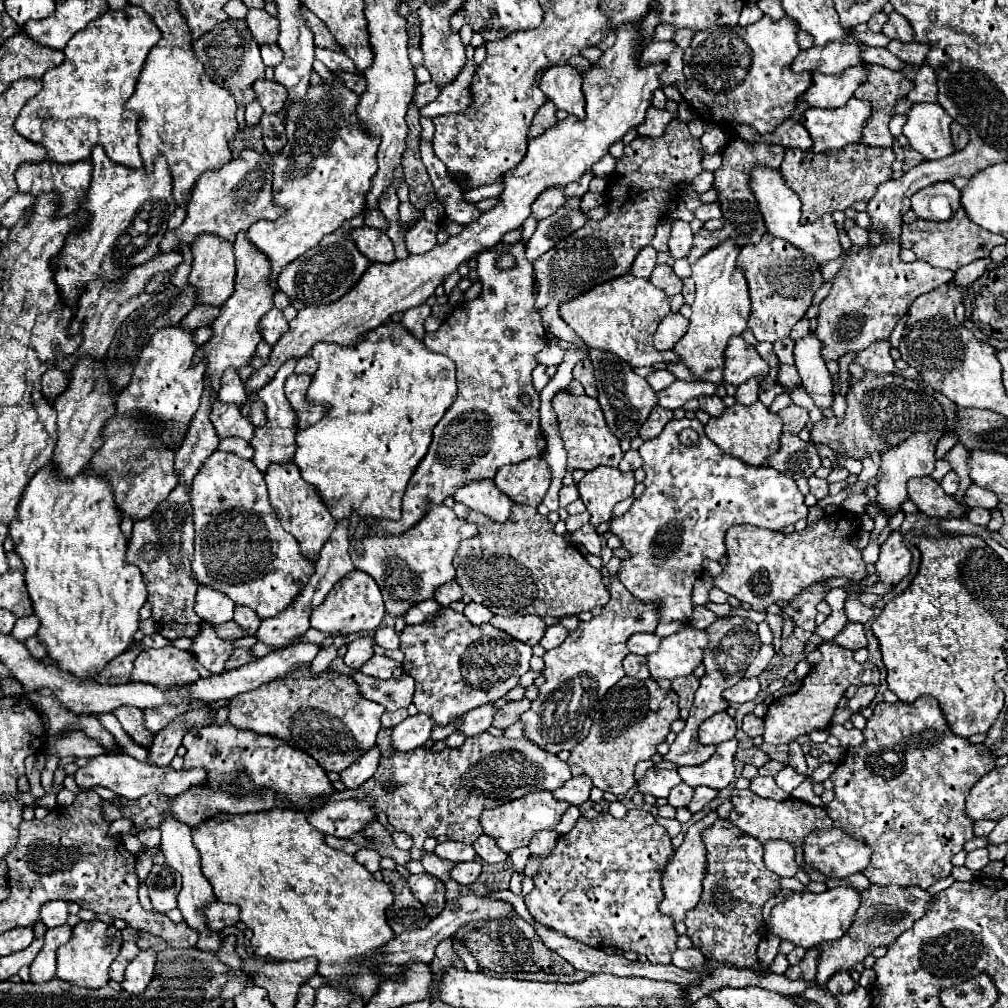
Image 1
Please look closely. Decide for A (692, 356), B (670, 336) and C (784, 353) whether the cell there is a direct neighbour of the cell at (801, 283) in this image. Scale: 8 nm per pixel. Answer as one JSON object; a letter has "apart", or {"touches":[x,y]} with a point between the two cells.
{"A":{"touches":[747,286]},"B":"apart","C":{"touches":[781,337]}}

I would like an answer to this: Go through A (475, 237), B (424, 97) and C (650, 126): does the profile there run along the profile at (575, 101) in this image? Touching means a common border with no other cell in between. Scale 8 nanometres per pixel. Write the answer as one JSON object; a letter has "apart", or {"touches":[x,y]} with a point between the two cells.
{"A":{"touches":[585,102]},"B":"apart","C":"apart"}

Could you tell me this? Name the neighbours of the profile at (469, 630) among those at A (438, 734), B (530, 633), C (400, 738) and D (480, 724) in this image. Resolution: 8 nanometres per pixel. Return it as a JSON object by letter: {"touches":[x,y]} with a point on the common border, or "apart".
{"A":{"touches":[447,723]},"B":{"touches":[510,635]},"C":{"touches":[429,716]},"D":{"touches":[474,707]}}

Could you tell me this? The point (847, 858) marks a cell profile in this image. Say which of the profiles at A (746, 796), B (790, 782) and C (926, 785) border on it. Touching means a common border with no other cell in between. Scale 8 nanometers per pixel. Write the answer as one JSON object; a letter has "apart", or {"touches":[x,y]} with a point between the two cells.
{"A":{"touches":[812,832]},"B":"apart","C":{"touches":[859,840]}}

